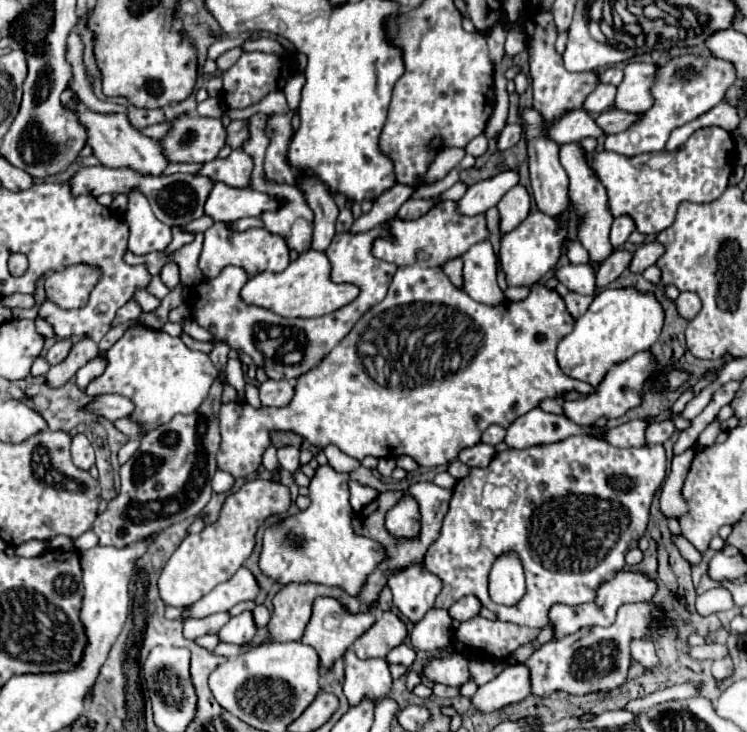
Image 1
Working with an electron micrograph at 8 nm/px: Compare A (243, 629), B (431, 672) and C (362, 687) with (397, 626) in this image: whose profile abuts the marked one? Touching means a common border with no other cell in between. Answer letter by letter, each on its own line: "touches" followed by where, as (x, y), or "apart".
A: apart
B: apart
C: touches (365, 658)

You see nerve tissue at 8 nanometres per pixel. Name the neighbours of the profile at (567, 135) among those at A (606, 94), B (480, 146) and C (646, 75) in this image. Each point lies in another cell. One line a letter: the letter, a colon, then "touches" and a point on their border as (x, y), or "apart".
A: touches (588, 111)
B: apart
C: apart

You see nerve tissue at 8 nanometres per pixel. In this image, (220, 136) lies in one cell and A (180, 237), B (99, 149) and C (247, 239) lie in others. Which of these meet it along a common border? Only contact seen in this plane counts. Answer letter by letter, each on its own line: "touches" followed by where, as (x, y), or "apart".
A: apart
B: touches (164, 151)
C: apart

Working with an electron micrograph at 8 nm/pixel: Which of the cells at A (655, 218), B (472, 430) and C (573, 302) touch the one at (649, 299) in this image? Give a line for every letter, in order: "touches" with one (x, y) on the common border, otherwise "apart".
A: apart
B: touches (585, 380)
C: touches (586, 309)

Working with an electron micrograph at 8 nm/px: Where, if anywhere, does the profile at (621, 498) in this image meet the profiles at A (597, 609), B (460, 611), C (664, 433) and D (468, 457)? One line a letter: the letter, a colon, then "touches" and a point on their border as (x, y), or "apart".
A: touches (584, 603)
B: touches (468, 595)
C: touches (654, 443)
D: touches (486, 465)

